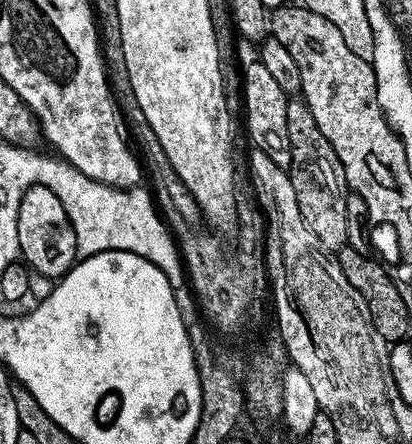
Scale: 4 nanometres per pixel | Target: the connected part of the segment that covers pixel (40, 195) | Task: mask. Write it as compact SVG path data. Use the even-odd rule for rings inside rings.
M39 183L29 187L20 201L18 249L31 272L38 274L39 271L40 274L47 275L50 281L65 275L76 262L76 234L73 232L72 221L56 193Z

